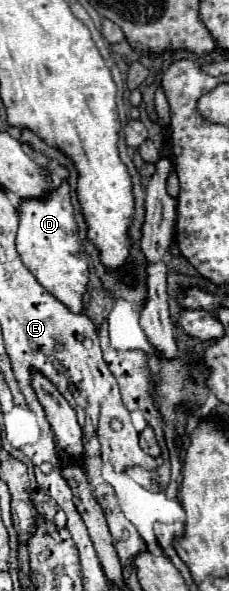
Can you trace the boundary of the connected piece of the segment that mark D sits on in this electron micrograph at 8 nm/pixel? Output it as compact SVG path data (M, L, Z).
M62 181L58 189L50 191L42 199L22 199L20 209L18 209L18 221L20 225L18 225L18 235L16 235L16 249L26 269L38 279L38 283L42 283L42 287L46 287L70 311L74 313L82 311L82 293L86 291L86 283L88 283L88 255L78 237L78 225L74 217L74 207L70 203L68 181Z

